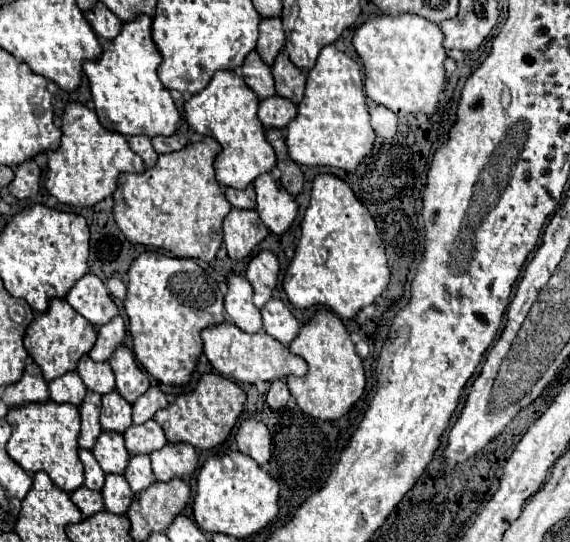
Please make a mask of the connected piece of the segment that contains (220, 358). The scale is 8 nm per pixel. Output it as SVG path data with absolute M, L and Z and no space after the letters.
M223 323L223 325L213 325L213 327L203 329L201 339L205 345L205 355L209 363L213 365L213 369L231 381L253 385L257 381L287 379L289 375L303 377L307 373L305 359L299 359L297 355L293 355L285 345L271 339L271 335L267 335L265 331L249 335L245 331L239 331L231 323Z

